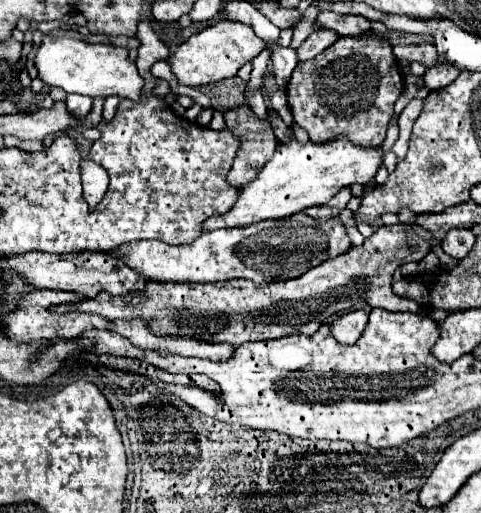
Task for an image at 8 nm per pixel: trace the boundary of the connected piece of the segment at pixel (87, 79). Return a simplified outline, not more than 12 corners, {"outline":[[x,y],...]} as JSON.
{"outline":[[44,34],[38,78],[84,96],[138,102],[128,48]]}

